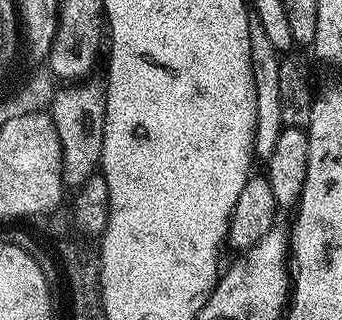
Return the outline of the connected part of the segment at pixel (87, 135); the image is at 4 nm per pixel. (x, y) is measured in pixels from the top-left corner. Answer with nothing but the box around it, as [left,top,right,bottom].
[50,89,104,187]

